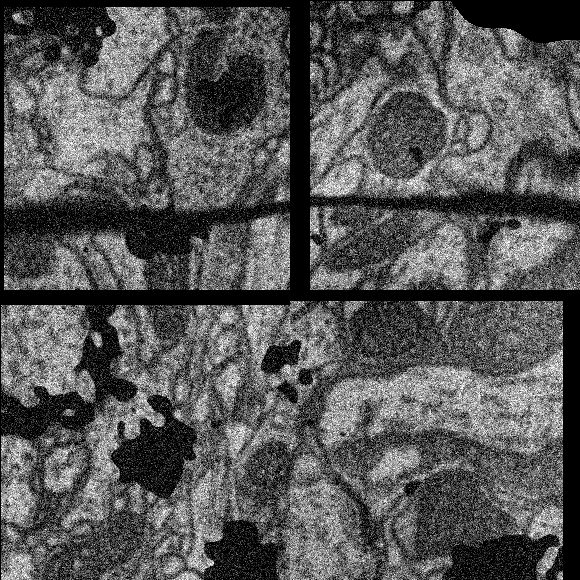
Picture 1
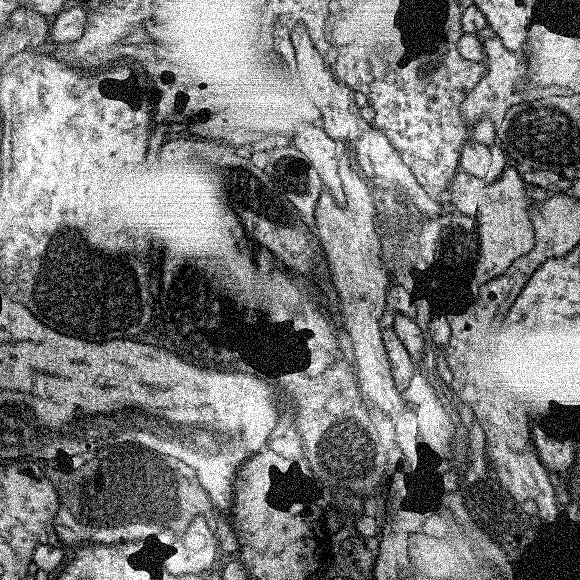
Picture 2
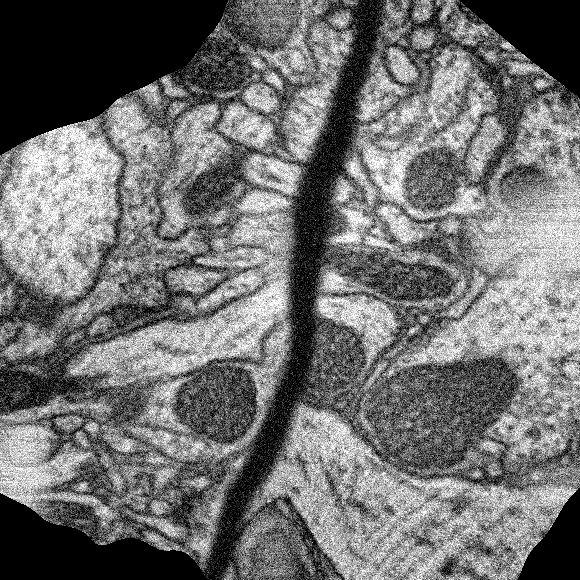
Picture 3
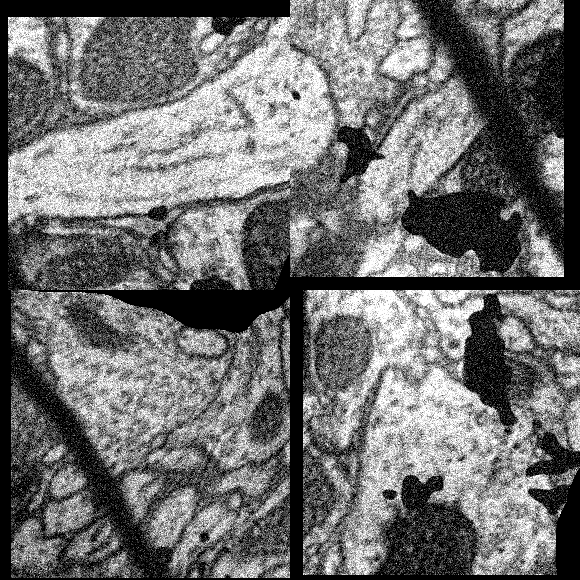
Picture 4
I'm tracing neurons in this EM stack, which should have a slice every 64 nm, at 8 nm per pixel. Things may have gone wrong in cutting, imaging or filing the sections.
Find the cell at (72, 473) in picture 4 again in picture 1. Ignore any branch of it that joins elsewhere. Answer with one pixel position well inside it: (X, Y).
(153, 198)

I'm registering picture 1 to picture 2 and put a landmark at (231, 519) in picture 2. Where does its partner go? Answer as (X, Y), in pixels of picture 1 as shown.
(363, 551)

